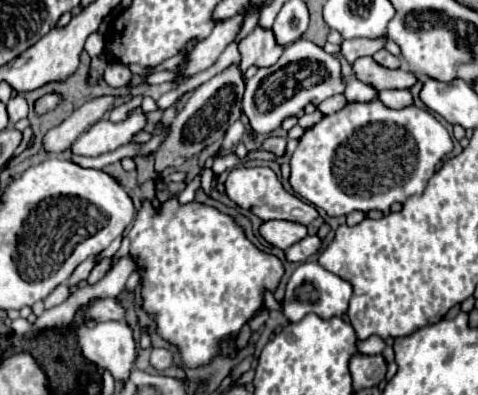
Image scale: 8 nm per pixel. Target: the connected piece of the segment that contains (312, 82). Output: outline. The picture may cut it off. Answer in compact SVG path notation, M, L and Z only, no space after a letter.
M297 40L283 48L283 56L277 64L259 68L259 72L247 82L243 94L243 114L249 118L255 132L269 134L281 126L283 118L299 114L307 104L319 104L329 96L343 94L345 86L347 82L341 76L341 64L335 56L327 54L309 40Z

